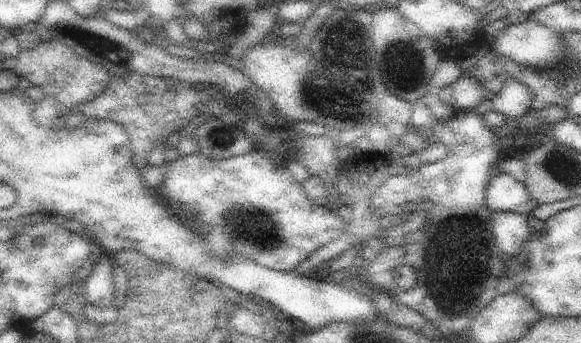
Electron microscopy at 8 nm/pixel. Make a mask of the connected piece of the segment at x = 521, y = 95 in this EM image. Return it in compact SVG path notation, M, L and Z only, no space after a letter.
M508 77L503 89L497 96L491 97L493 110L501 112L507 122L514 126L516 120L531 112L532 94L528 87L516 79Z

